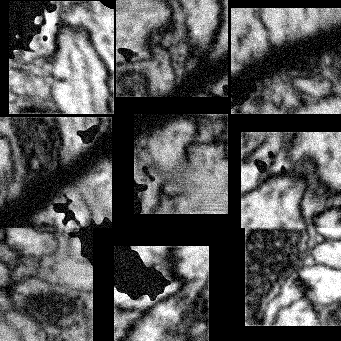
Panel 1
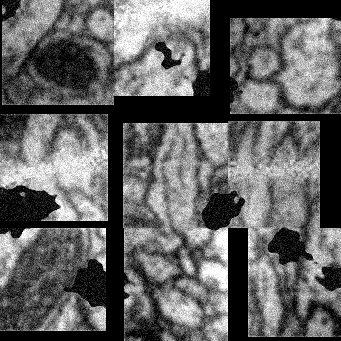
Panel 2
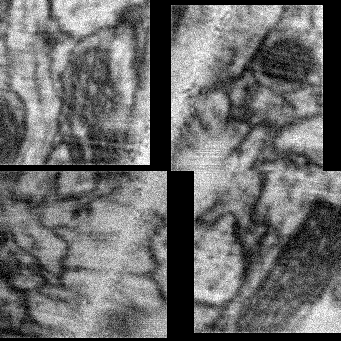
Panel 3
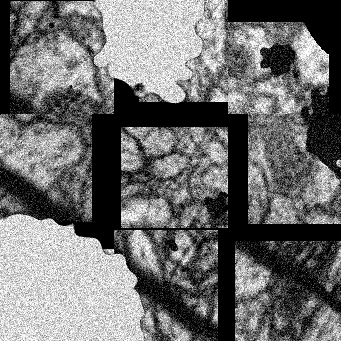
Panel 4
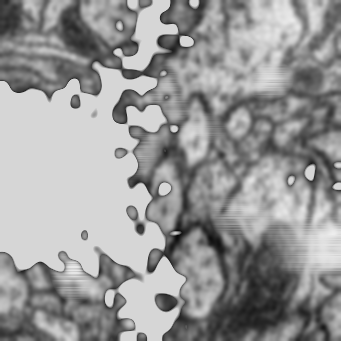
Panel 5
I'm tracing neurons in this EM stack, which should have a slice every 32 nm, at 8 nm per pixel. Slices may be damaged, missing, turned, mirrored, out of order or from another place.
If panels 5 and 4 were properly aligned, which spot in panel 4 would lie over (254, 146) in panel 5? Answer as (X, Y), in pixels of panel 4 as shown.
(213, 264)

